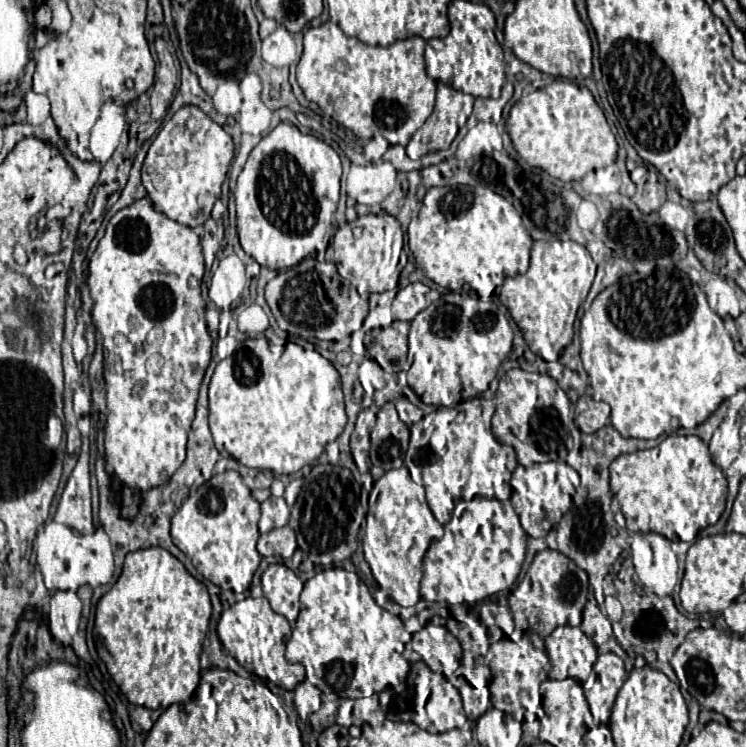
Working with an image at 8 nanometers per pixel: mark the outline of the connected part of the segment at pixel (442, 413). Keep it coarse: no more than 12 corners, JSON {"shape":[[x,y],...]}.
{"shape":[[494,400],[438,408],[448,450],[422,468],[442,524],[464,496],[511,497],[518,462],[490,430]]}

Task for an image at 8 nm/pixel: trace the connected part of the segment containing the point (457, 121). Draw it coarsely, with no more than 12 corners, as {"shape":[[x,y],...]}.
{"shape":[[438,84],[434,112],[410,138],[412,160],[450,148],[474,98]]}

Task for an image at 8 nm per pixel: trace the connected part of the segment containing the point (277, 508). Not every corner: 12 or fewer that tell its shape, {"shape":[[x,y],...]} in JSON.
{"shape":[[284,498],[262,502],[260,534],[286,526],[290,508]]}

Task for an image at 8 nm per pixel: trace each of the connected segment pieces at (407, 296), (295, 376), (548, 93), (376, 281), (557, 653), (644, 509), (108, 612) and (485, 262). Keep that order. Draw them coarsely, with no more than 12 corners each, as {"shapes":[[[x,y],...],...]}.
{"shapes":[[[422,282],[400,288],[392,312],[412,320],[440,293]],[[248,338],[216,366],[218,452],[276,476],[346,426],[338,370]],[[592,92],[522,96],[506,130],[522,172],[570,182],[616,160]],[[394,216],[334,234],[325,259],[360,295],[399,286],[408,262]],[[574,626],[546,638],[550,678],[584,682],[598,658]],[[698,436],[610,464],[630,532],[696,540],[728,496]],[[164,548],[126,554],[96,606],[98,654],[132,704],[200,684],[212,604]],[[486,186],[430,188],[408,246],[438,286],[482,300],[532,236]]]}

